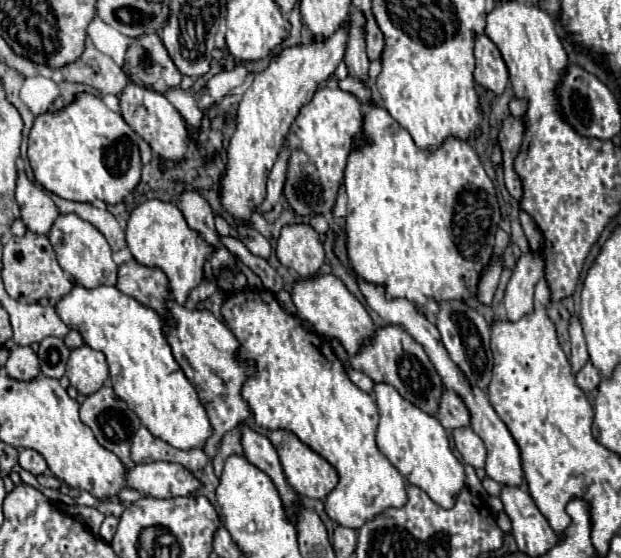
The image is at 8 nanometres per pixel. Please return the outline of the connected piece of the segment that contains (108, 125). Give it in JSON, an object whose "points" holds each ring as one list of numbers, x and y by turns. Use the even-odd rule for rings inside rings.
{"points":[[80,94,74,104,56,114,42,114,34,120,28,140,28,160,34,178,48,192,72,200,120,204,140,182,142,162,136,134,124,118,112,112,94,94]]}

